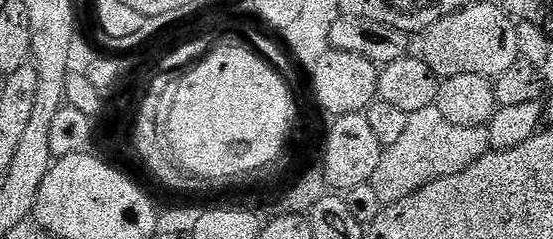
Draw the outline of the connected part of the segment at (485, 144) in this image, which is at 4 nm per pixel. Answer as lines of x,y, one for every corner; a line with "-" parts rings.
438,106
417,110
410,113
409,123
405,125
398,142
383,149
381,162
377,162
377,170
373,170
371,185
383,205
396,204
401,202
401,198
409,198
409,194
429,186
431,182
469,170
473,162
490,151
489,130
485,126
453,126
453,122
448,122

